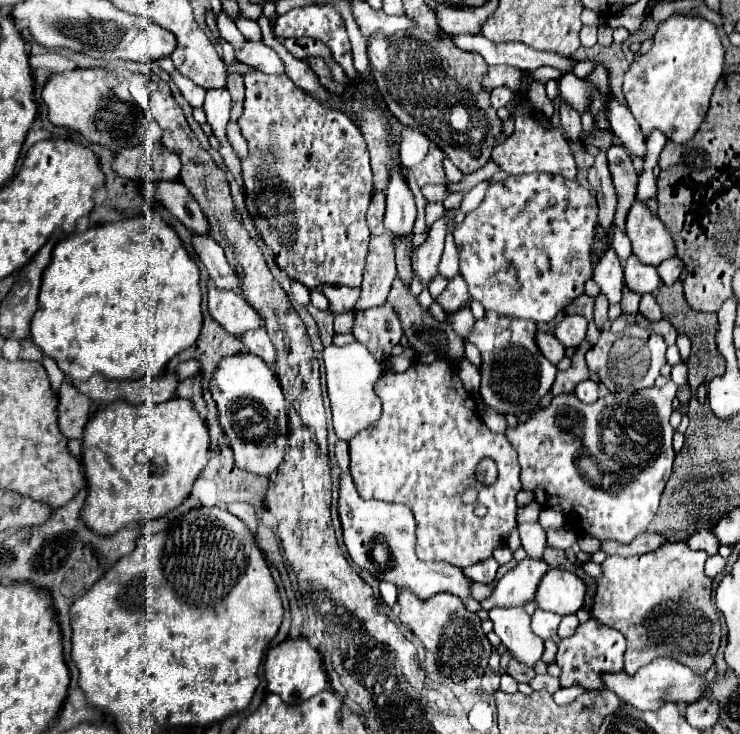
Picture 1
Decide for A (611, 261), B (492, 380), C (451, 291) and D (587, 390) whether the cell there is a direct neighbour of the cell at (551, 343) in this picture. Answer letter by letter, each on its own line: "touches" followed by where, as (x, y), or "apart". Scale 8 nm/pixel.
A: apart
B: touches (540, 351)
C: apart
D: apart

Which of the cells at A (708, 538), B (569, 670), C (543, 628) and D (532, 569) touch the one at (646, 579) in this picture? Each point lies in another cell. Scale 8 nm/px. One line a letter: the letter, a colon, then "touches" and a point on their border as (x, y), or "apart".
A: touches (696, 550)
B: touches (617, 631)
C: apart
D: apart

